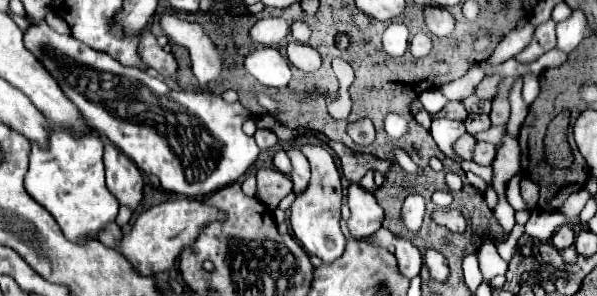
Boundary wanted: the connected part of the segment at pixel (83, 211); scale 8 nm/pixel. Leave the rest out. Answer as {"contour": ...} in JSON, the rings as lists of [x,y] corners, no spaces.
{"contour":[[[51,125],[49,143],[45,149],[39,143],[31,143],[25,189],[39,205],[43,205],[53,215],[61,231],[71,241],[95,237],[103,225],[115,221],[119,211],[119,201],[105,185],[103,141],[93,129],[75,133],[71,129]]]}

